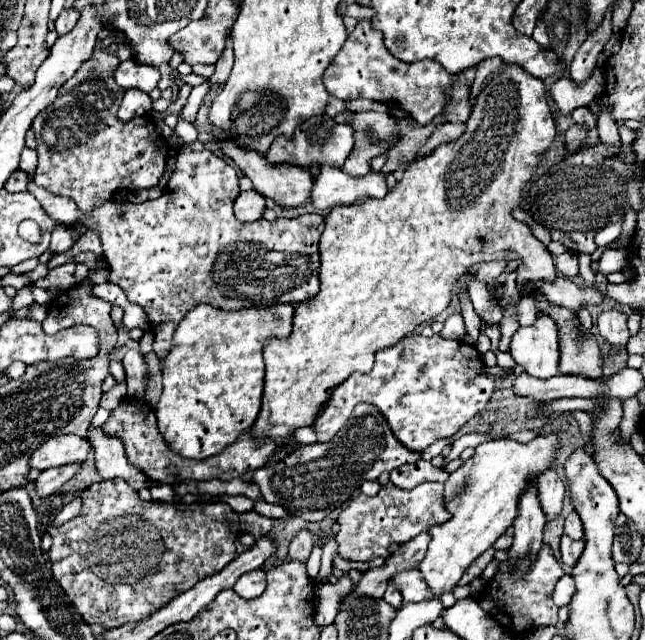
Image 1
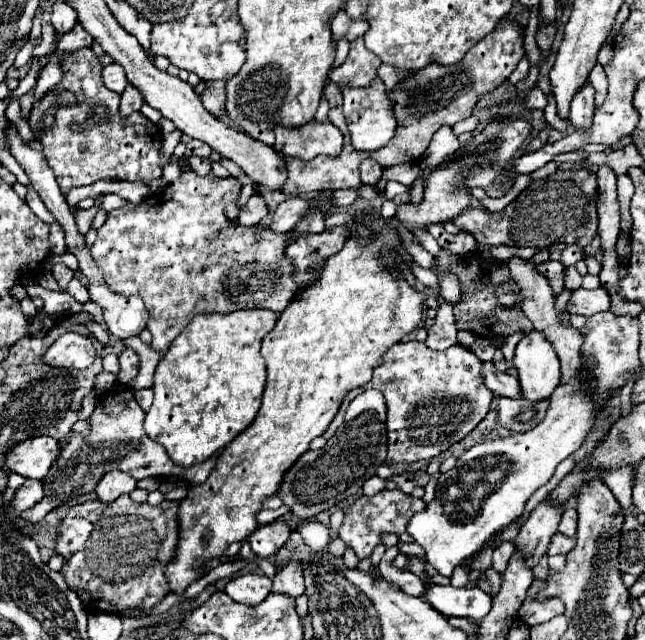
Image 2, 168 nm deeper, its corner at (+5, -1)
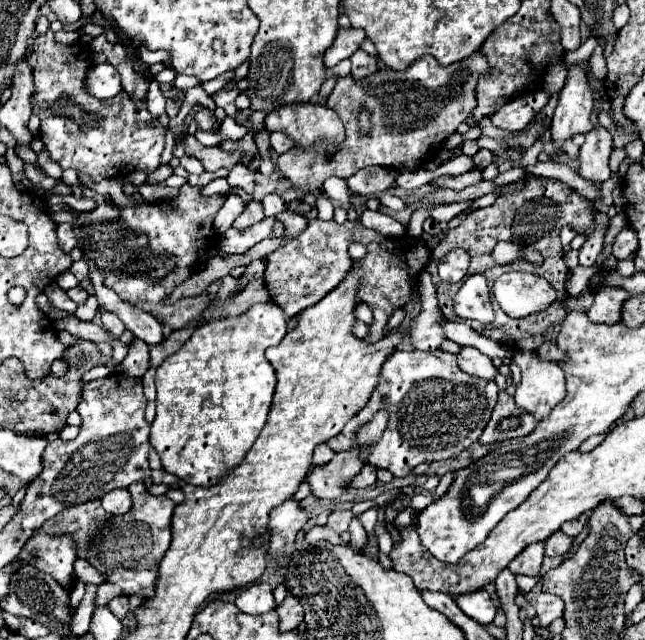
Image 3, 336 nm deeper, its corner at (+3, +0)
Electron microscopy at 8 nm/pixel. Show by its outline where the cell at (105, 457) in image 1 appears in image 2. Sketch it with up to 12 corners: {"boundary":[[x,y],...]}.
{"boundary":[[110,470],[96,484],[102,502],[136,488],[134,478]]}

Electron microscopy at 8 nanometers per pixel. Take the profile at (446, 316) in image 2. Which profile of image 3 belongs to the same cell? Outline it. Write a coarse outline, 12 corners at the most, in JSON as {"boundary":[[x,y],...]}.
{"boundary":[[428,271],[420,273],[420,315],[410,321],[410,343],[420,351],[444,341],[444,317]]}

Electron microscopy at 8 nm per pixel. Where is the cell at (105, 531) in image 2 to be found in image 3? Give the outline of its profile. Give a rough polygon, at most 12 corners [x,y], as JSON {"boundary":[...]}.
{"boundary":[[132,483],[130,513],[90,545],[90,565],[150,599],[176,505]]}

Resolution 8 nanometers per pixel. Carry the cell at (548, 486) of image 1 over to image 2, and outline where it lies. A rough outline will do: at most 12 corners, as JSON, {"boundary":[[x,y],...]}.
{"boundary":[[542,500],[514,544],[530,550],[530,566],[548,550],[564,508]]}

